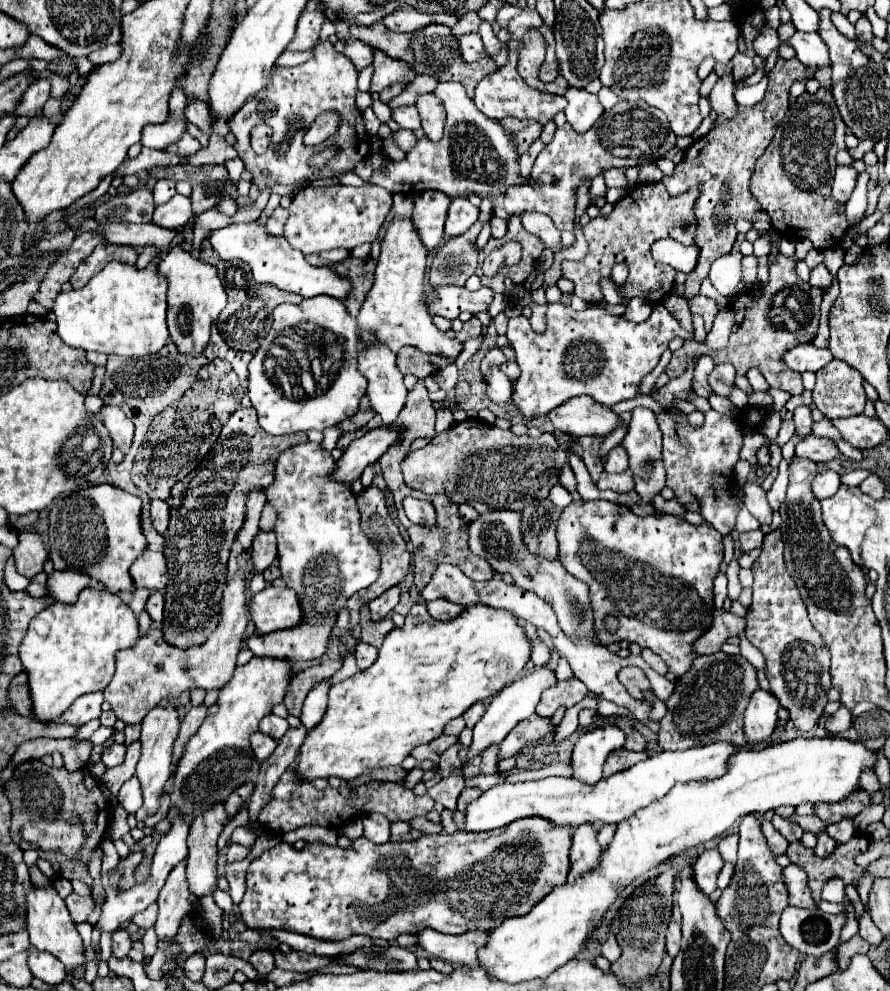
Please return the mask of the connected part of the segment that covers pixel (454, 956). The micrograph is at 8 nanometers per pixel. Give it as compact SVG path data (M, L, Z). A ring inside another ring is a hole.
M432 929L418 933L418 945L438 959L454 965L478 963L478 949L488 943L488 931L468 931L464 935L444 935Z

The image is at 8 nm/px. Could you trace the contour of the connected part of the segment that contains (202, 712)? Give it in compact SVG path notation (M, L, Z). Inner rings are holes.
M200 705L200 707L192 707L188 713L186 713L186 717L184 717L184 721L182 721L182 725L180 725L180 733L178 733L178 739L176 739L176 747L174 747L174 753L172 753L172 763L174 763L174 767L176 767L176 759L180 757L180 751L184 751L184 743L190 739L190 735L194 735L196 731L198 731L198 727L200 727L200 723L204 721L204 717L206 717L206 707L204 705Z

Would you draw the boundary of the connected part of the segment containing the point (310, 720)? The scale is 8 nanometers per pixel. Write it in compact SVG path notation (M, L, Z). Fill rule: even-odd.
M328 679L316 683L316 687L308 693L306 701L304 701L304 707L302 707L302 725L308 731L312 731L312 727L316 727L316 723L320 723L320 719L324 717L324 711L326 711L326 701L328 701L328 689L330 689L330 683Z

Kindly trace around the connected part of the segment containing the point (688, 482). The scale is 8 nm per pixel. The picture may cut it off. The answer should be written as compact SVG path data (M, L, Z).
M664 409L656 415L660 431L664 435L664 467L668 473L666 485L676 493L676 501L694 513L700 513L708 525L720 531L724 537L734 531L738 501L732 495L732 469L740 459L738 453L742 449L742 429L734 415L720 415L710 409L706 413L706 421L702 427L692 427L688 423L686 413Z

